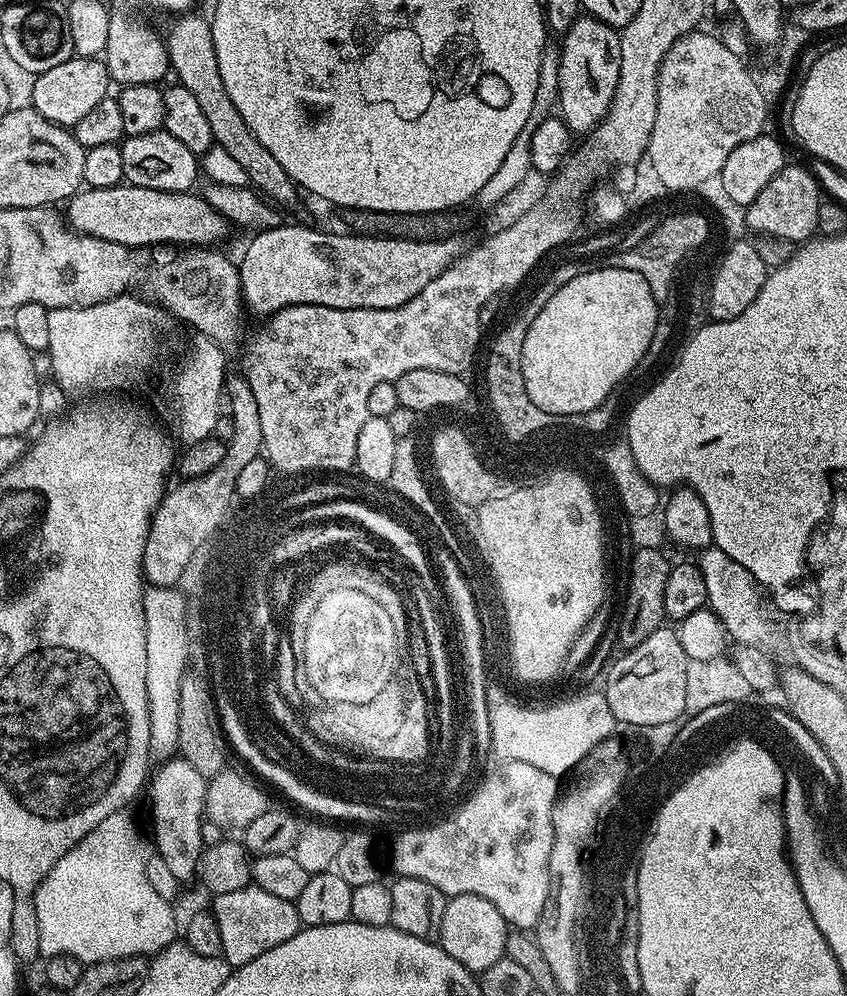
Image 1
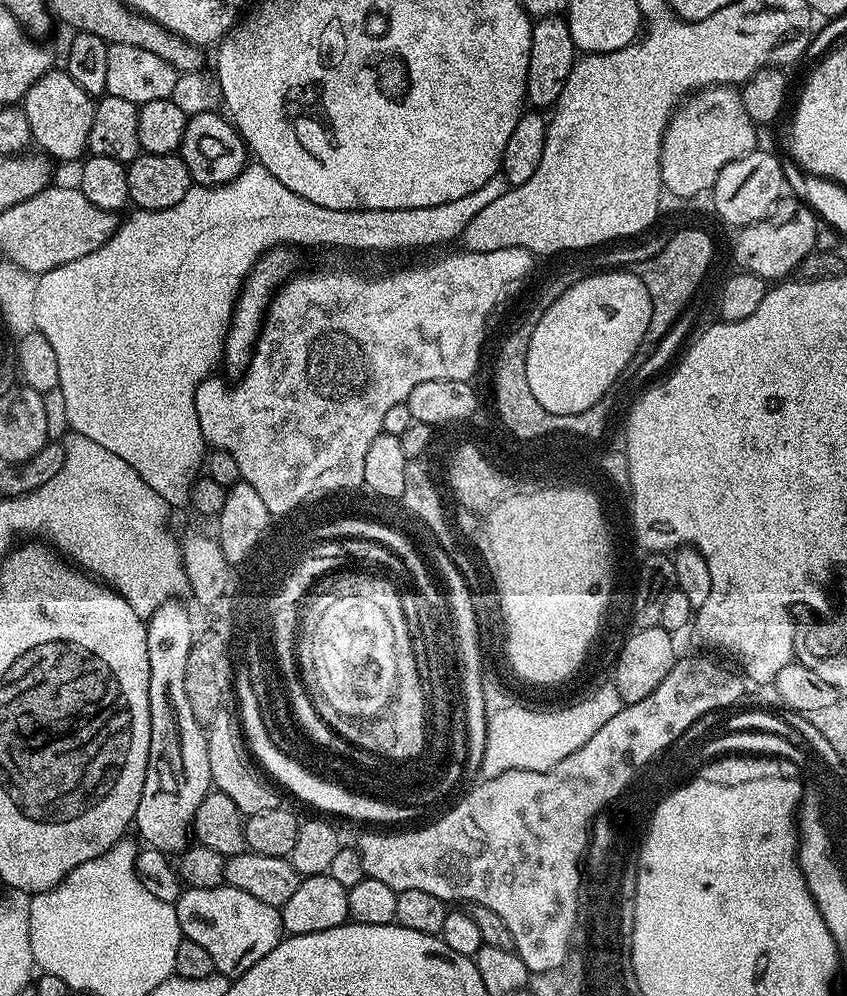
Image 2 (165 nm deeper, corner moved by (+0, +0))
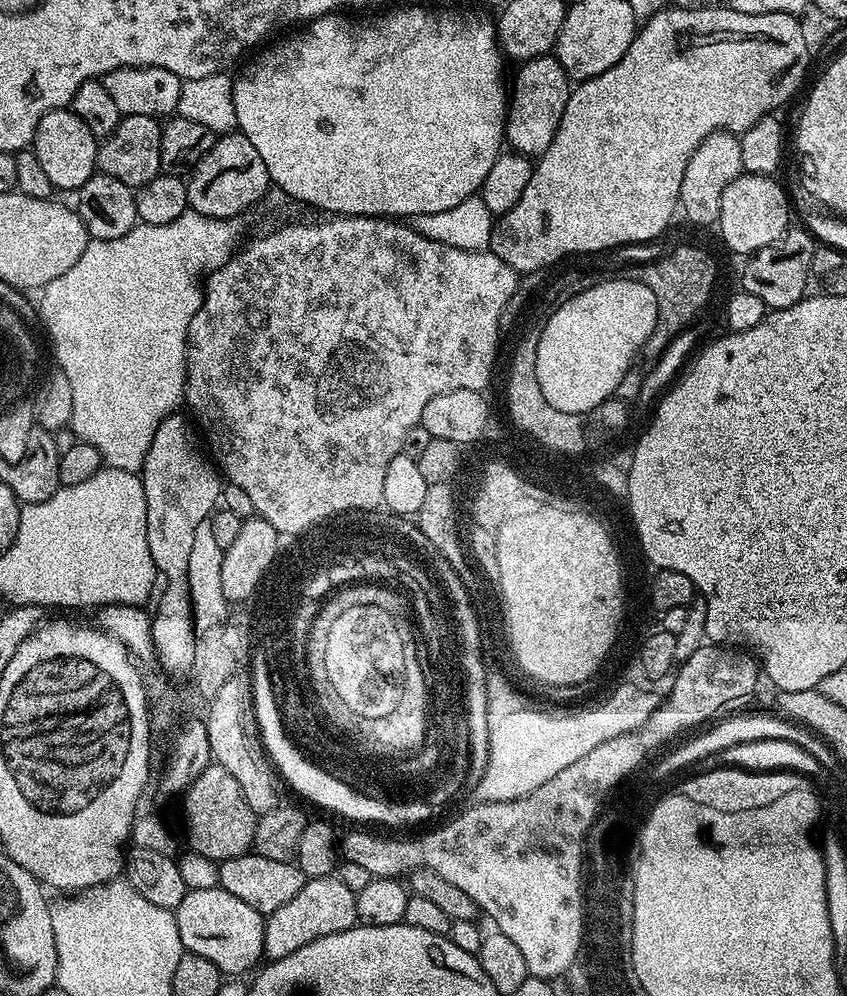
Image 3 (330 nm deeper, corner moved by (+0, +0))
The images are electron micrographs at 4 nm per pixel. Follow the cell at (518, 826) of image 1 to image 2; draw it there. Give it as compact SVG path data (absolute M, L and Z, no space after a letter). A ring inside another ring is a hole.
M688 656L677 659L673 664L670 674L666 674L666 678L662 678L662 682L650 694L646 694L646 698L642 698L642 702L634 702L620 709L618 714L614 714L614 718L610 718L610 722L606 722L606 726L602 726L602 730L598 730L598 734L594 734L594 738L590 738L590 742L586 742L586 746L582 746L574 754L570 754L570 758L562 758L562 762L558 762L558 766L554 766L545 772L535 772L534 770L512 770L498 774L492 780L481 779L477 788L472 788L464 796L461 804L456 804L437 824L428 824L425 828L420 828L417 832L368 832L361 838L358 843L358 851L362 858L362 866L367 879L377 880L378 882L386 882L386 886L390 886L394 891L402 890L426 890L426 894L434 894L439 900L445 902L453 902L452 900L464 900L468 904L481 904L486 906L486 910L494 910L494 914L498 914L498 918L502 918L502 922L506 922L506 930L510 930L512 935L512 947L514 951L522 958L522 962L526 962L529 973L536 972L556 972L563 964L566 958L566 947L568 944L568 935L571 934L573 912L576 912L576 859L580 854L580 848L584 845L584 827L588 822L589 816L596 811L609 796L615 796L620 791L621 784L628 779L629 773L641 764L641 761L651 765L665 750L671 749L677 743L681 736L684 735L688 728L691 727L696 720L704 715L719 713L720 708L728 708L731 704L736 704L740 700L740 695L744 692L744 684L746 680L743 675L731 672L728 668L723 668L720 664L715 664L712 660L707 660L704 656Z

